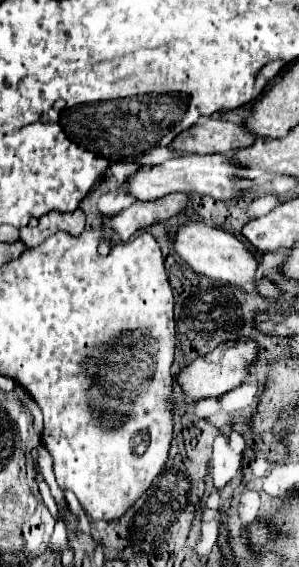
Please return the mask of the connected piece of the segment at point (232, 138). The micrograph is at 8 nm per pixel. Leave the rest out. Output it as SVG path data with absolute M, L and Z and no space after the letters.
M207 119L205 123L195 123L181 135L175 137L173 149L199 155L227 153L231 149L239 149L255 141L255 135L245 131L241 123L229 123L219 119Z

